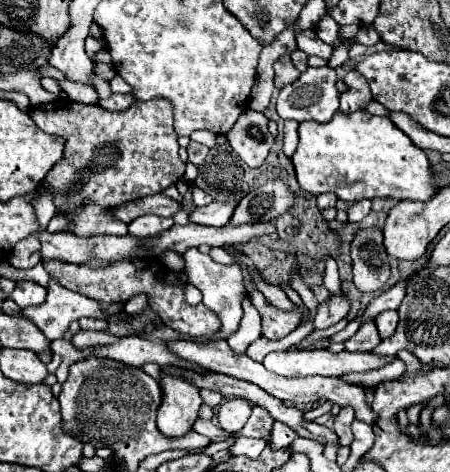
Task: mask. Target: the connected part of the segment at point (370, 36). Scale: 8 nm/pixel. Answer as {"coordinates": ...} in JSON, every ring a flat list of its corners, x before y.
{"coordinates":[[363,26,361,30,359,30,359,34,355,36,355,40,357,42,361,42,361,44,365,44,365,46,373,46,375,42,379,42,379,34,373,30,373,26]]}

